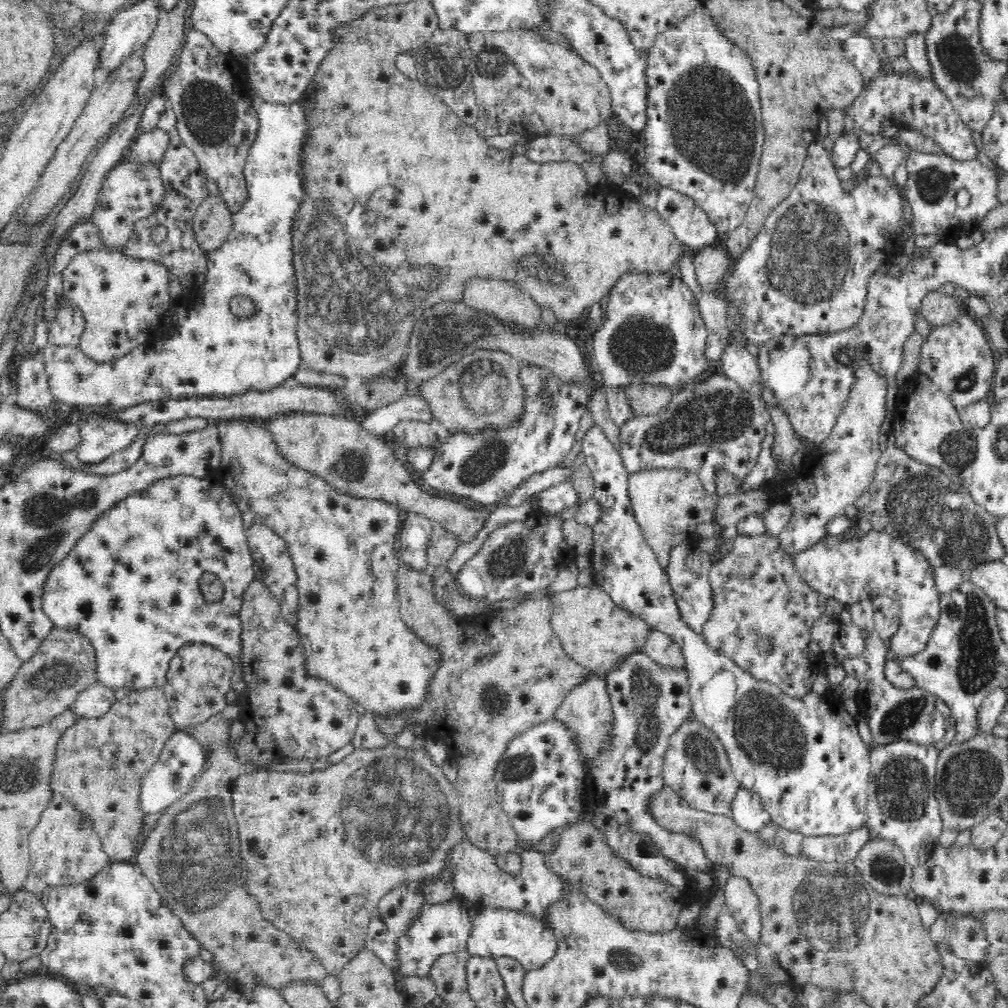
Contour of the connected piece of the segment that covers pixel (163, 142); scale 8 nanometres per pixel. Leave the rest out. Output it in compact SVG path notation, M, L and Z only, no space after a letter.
M158 128L144 132L131 144L126 152L127 156L136 159L138 163L152 161L158 163L168 146L169 135Z

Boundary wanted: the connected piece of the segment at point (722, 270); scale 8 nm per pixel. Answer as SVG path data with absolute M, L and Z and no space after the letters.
M723 241L699 248L694 251L694 255L695 275L701 293L711 294L725 301L724 282L733 270L735 259L730 257Z

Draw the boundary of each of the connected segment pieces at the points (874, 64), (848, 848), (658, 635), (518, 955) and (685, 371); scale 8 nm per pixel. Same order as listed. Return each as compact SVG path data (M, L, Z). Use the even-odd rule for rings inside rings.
M854 27L854 29L856 29L856 32L846 37L842 42L842 46L844 47L845 55L861 71L865 77L865 83L867 83L884 67L872 47L874 39L865 33L858 33L858 27Z
M867 824L862 828L847 832L846 835L823 838L819 836L805 837L802 841L802 851L812 856L817 863L829 864L841 862L851 864L860 851L860 847L871 838L872 834Z
M653 630L648 634L646 644L640 650L646 653L654 662L662 668L684 670L686 659L681 651L681 646L669 634Z
M479 907L472 923L472 933L468 940L468 951L472 956L510 956L524 965L526 970L544 966L558 950L558 942L551 926L545 919L537 919L524 911L510 911L500 908Z
M632 271L622 273L610 288L603 306L603 320L592 331L592 363L598 368L600 386L607 395L607 404L612 419L622 426L635 414L631 408L628 386L634 384L664 384L676 394L684 386L696 384L715 372L715 363L706 357L708 327L700 311L696 292L688 287L677 271Z

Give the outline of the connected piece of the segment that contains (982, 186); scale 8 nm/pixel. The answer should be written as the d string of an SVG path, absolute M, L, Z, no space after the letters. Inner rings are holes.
M911 151L906 157L905 194L914 215L914 234L934 233L939 237L960 236L978 230L978 226L996 205L997 178L977 158L959 161L946 153Z

